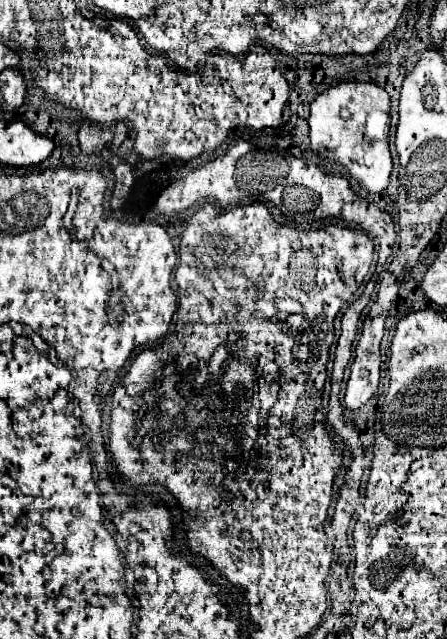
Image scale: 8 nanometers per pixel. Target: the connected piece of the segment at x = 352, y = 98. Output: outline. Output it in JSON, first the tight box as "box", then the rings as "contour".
{"box":[311,83,393,193],"contour":[[[341,83],[315,97],[311,103],[311,151],[341,163],[369,193],[381,193],[389,185],[393,159],[389,151],[389,95],[375,83]]]}

